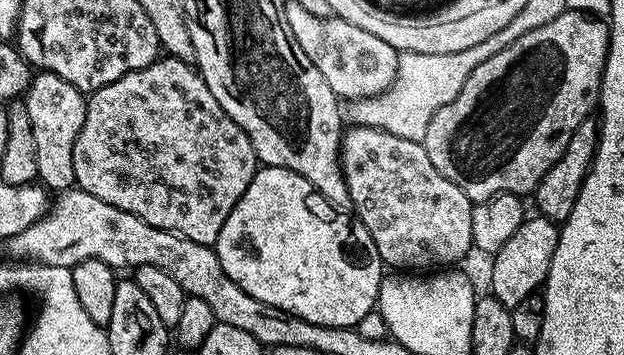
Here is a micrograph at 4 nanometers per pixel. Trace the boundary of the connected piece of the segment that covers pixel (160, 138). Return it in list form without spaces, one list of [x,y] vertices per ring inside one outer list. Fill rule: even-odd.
[[[160,57],[148,67],[126,73],[122,77],[118,77],[118,81],[91,92],[87,96],[87,101],[86,121],[82,121],[82,129],[74,141],[76,187],[98,197],[98,201],[106,201],[106,205],[114,205],[126,213],[134,213],[134,217],[138,217],[158,229],[166,229],[176,235],[186,237],[190,241],[198,241],[198,245],[212,247],[216,244],[218,233],[222,233],[222,225],[226,225],[226,217],[230,217],[234,205],[240,200],[242,193],[246,193],[250,181],[256,176],[258,160],[251,137],[229,117],[226,109],[222,109],[222,105],[218,105],[214,93],[210,93],[199,70],[191,63],[183,63],[181,59]]]

